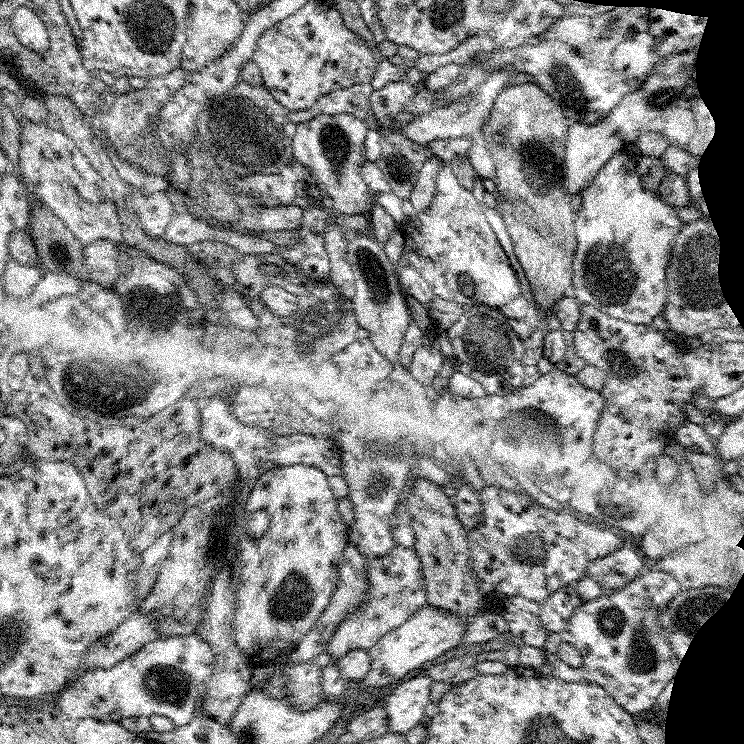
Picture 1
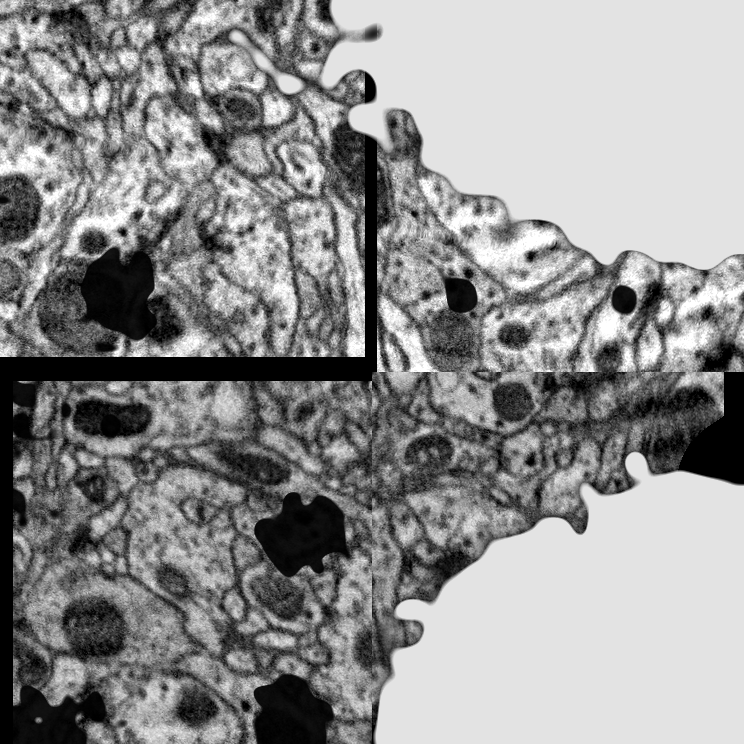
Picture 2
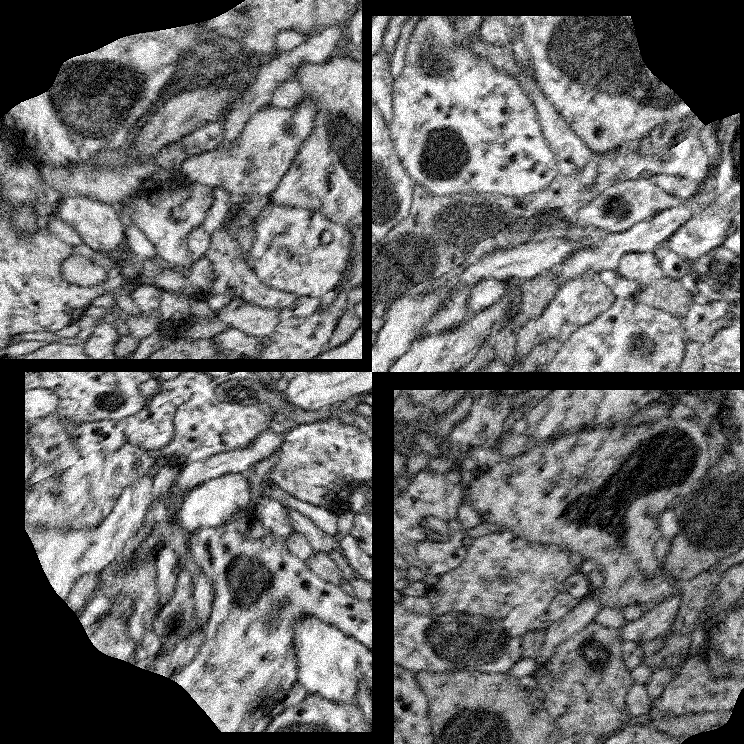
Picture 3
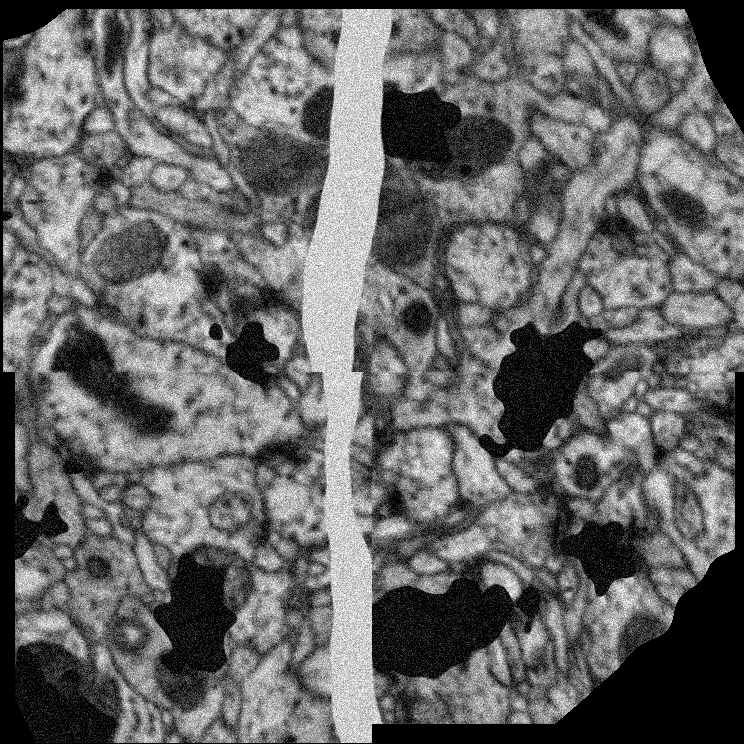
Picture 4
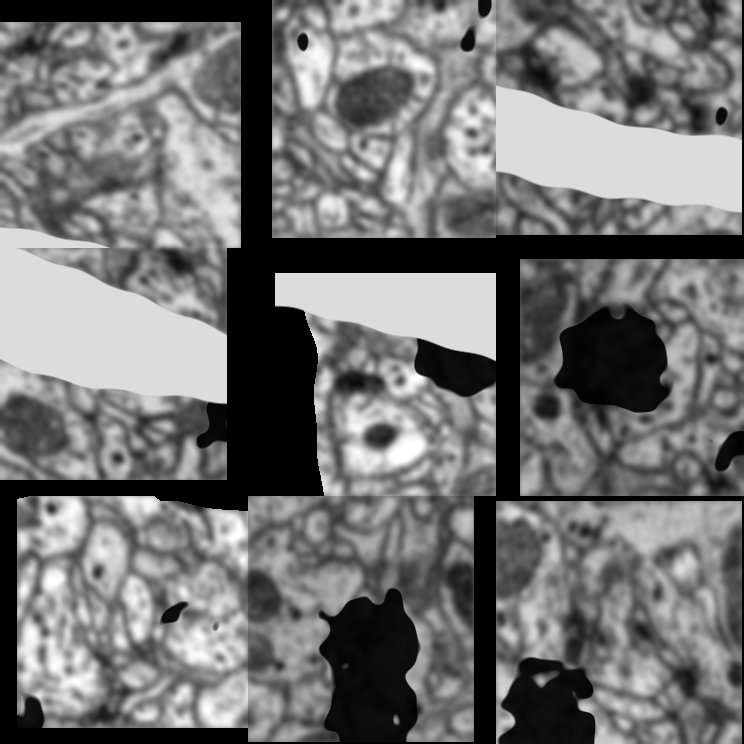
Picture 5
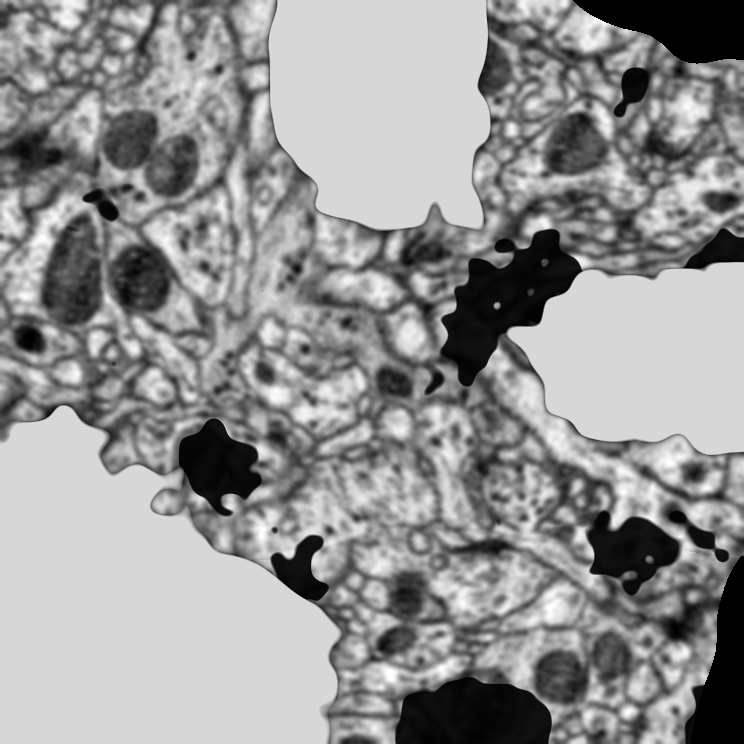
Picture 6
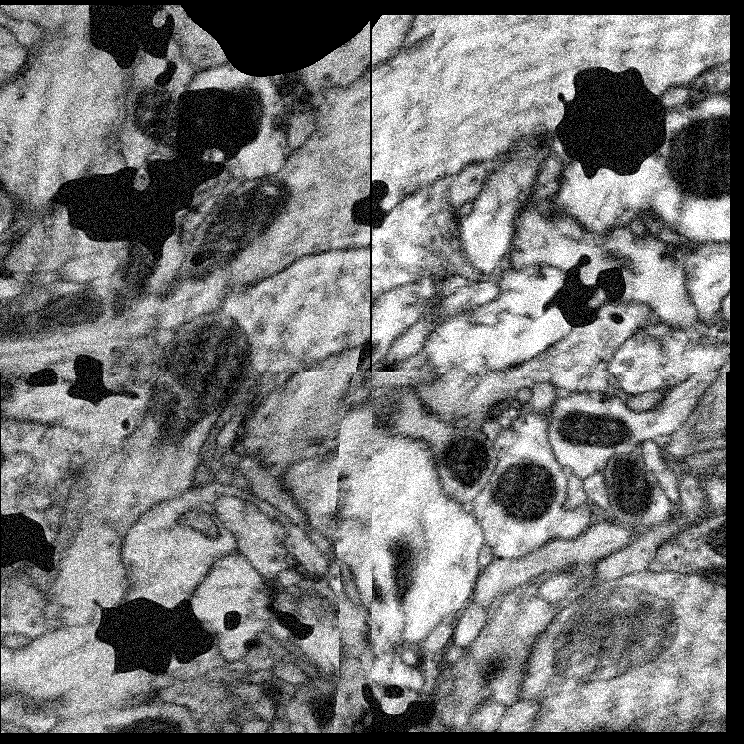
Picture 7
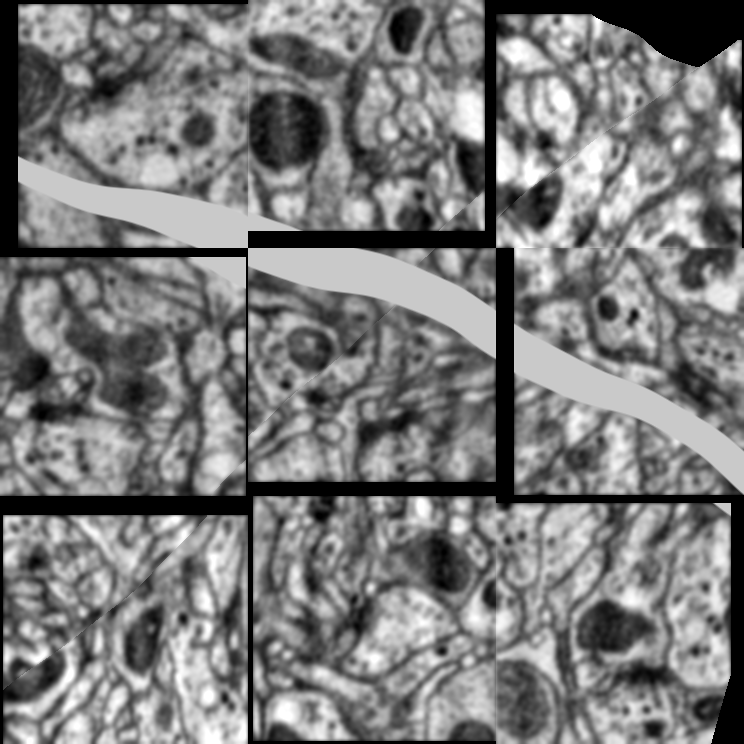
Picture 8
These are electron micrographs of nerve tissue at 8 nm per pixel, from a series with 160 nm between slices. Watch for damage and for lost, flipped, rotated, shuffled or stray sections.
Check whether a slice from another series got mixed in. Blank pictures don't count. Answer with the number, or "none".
7

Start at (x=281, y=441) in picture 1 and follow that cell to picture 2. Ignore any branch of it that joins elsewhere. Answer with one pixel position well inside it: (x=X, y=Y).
(x=417, y=408)

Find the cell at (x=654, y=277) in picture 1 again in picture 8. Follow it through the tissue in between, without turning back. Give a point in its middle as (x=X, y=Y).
(x=224, y=740)

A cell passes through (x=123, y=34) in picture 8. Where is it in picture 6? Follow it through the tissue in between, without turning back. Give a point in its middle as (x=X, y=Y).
(x=140, y=19)

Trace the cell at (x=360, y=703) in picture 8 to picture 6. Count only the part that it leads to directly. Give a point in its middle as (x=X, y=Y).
(x=559, y=607)

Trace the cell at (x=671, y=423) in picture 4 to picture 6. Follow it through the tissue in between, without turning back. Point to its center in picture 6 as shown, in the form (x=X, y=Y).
(x=688, y=103)

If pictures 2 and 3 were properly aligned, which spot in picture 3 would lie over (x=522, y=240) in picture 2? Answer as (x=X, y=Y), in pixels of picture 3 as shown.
(x=433, y=138)

